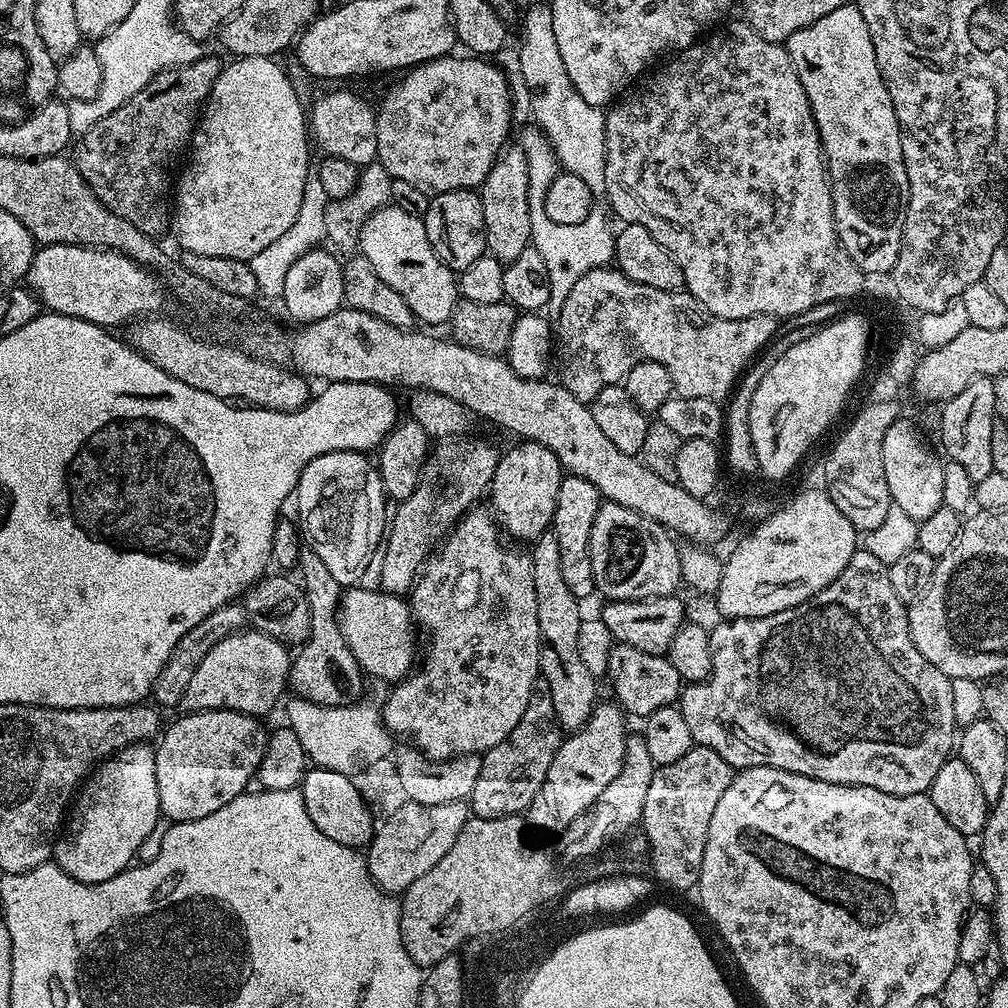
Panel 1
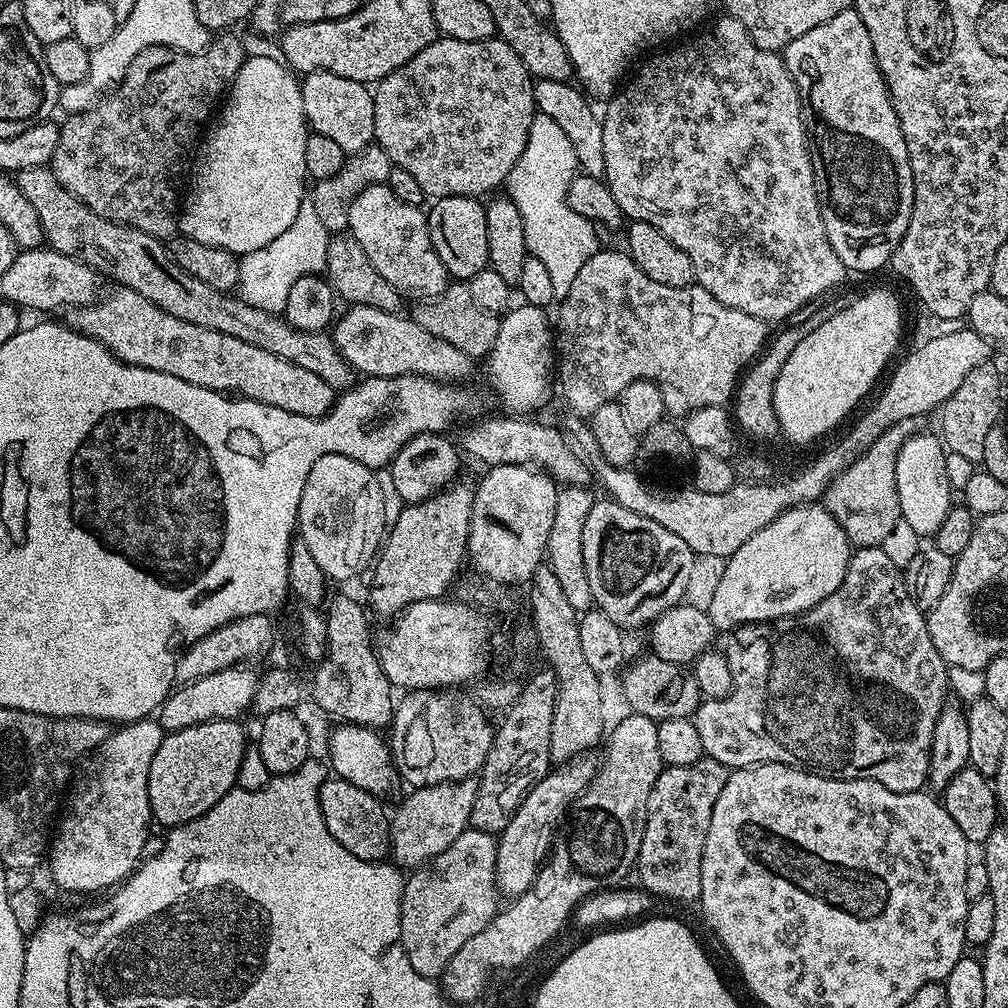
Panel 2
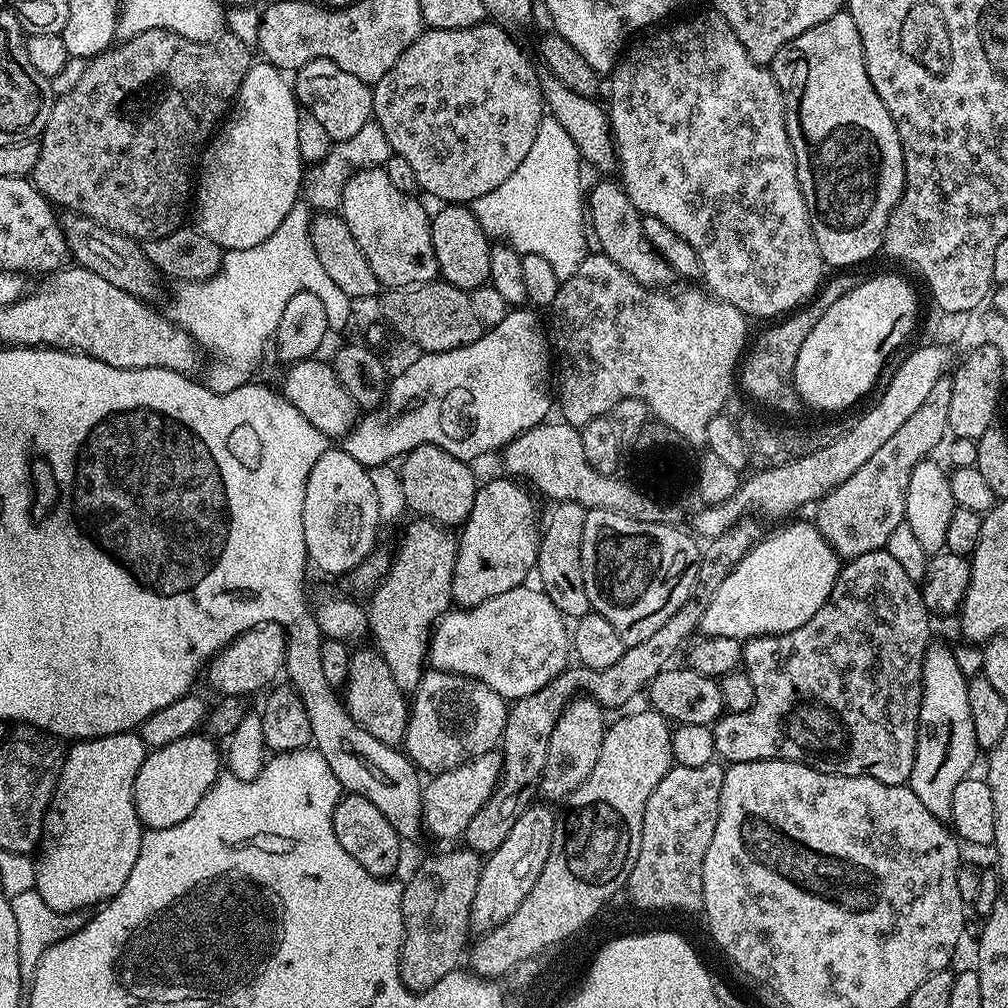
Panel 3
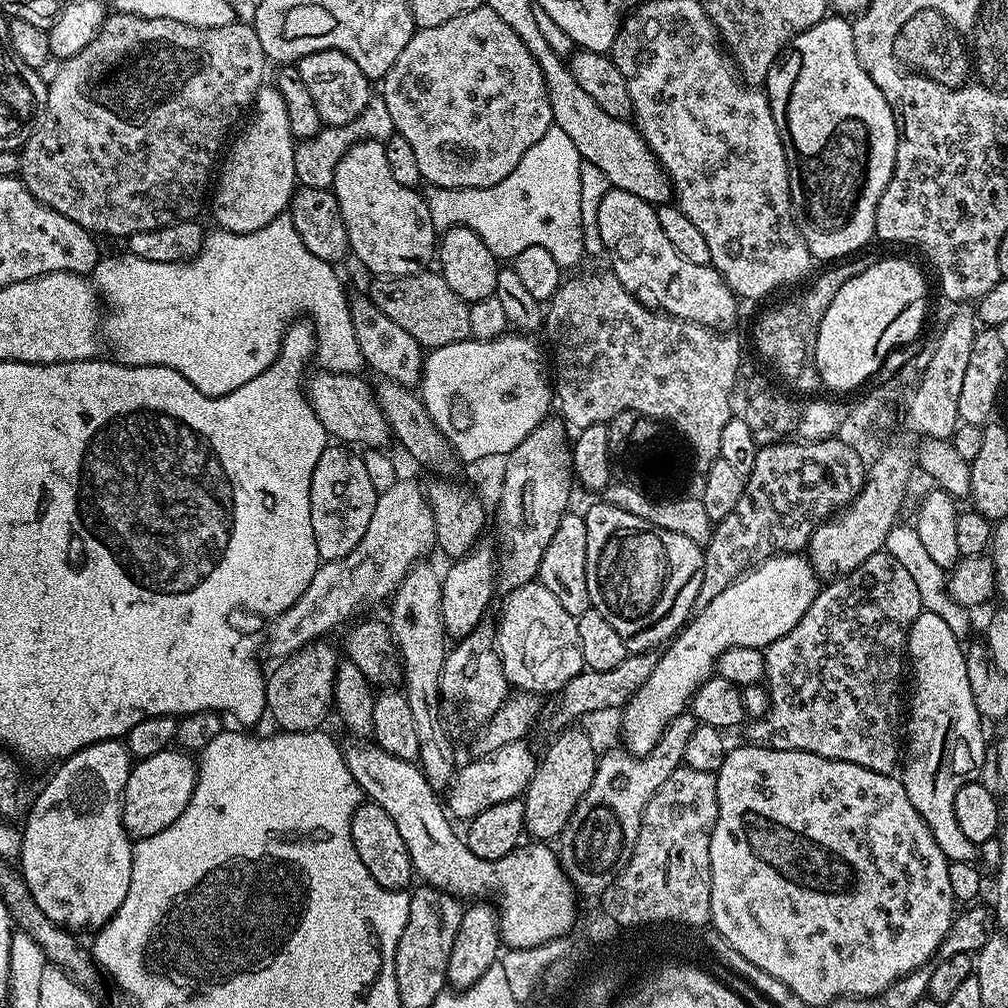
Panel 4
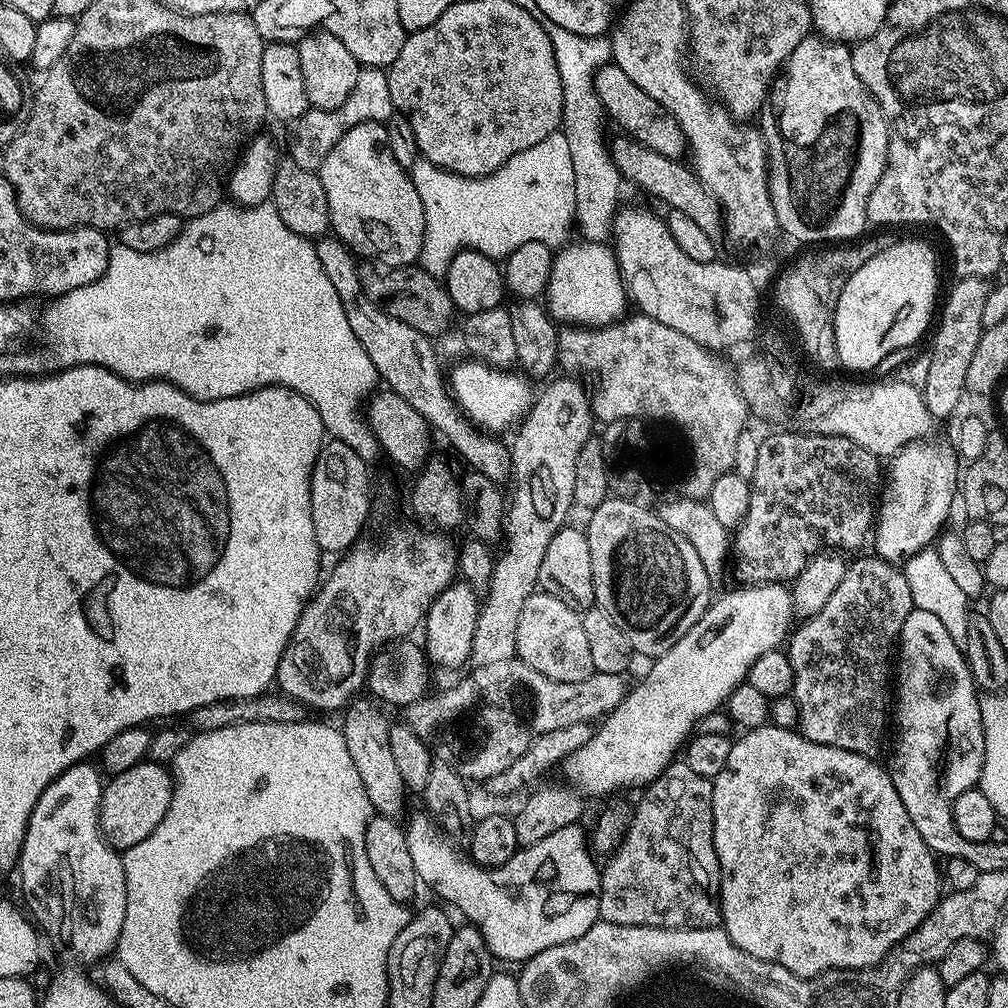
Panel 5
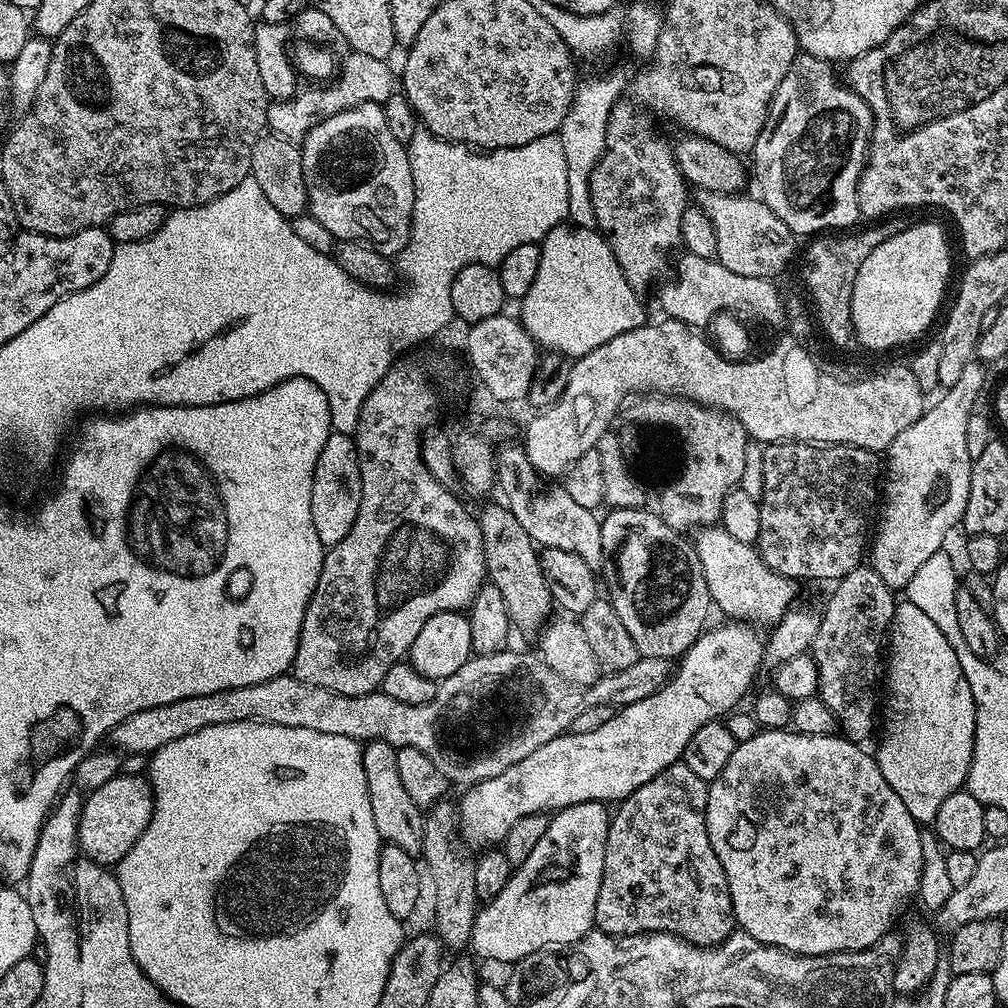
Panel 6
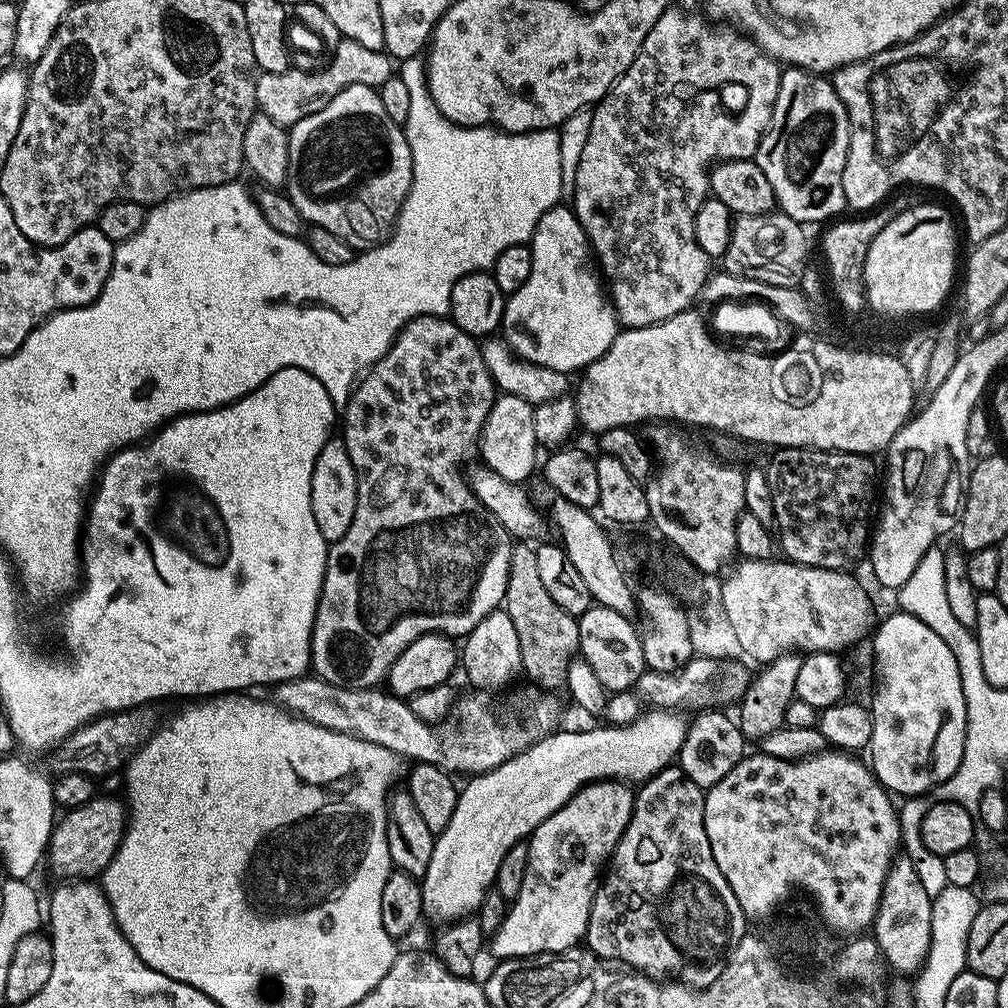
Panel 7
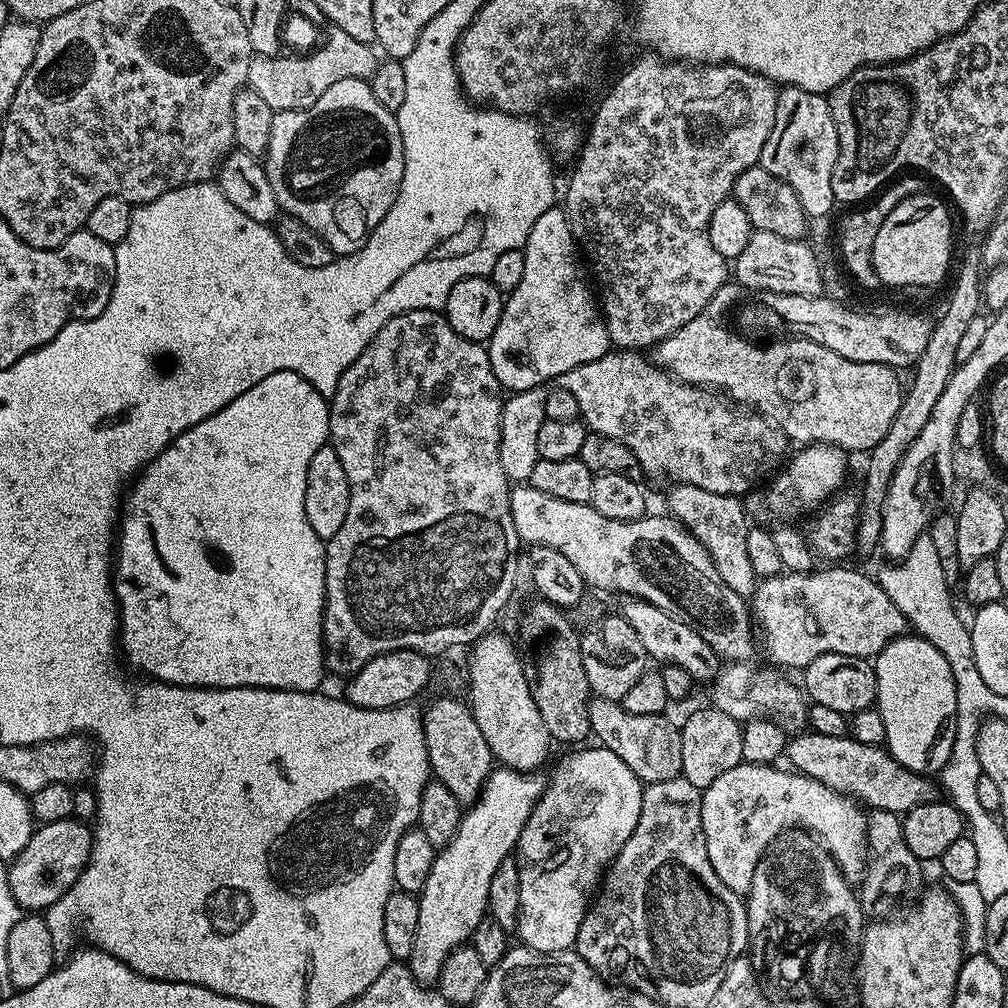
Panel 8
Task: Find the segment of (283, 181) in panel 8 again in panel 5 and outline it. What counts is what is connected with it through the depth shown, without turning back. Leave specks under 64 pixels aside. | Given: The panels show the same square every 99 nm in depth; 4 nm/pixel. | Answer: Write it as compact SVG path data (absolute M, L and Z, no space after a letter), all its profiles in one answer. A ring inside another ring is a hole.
M362 122L338 138L338 146L326 154L318 169L330 210L331 231L357 257L391 268L412 266L419 261L426 214L411 175L390 151L384 124Z

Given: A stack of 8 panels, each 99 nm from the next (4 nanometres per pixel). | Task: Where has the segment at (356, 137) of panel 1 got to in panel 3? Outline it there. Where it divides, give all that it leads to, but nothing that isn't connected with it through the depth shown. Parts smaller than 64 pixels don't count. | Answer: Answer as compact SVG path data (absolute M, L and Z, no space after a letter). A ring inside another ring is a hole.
M311 60L295 69L294 91L303 111L318 118L334 142L354 138L354 134L373 119L372 88L354 78L354 74L346 74L346 70L332 60Z

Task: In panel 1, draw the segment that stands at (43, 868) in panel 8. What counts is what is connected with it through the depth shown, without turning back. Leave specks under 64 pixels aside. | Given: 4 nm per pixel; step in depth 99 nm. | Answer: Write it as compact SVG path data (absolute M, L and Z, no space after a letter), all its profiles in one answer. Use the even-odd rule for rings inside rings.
M225 708L213 712L190 712L181 717L181 720L174 721L169 728L167 725L163 729L159 737L160 744L155 745L160 815L167 819L169 816L169 821L172 822L206 818L206 814L222 810L222 806L241 796L260 769L270 735L269 729L264 729L257 717L231 712Z

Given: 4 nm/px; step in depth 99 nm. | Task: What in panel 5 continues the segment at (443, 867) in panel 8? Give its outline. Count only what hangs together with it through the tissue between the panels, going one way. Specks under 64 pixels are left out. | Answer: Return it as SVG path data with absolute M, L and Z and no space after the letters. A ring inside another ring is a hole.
M784 584L736 587L740 588L725 596L717 595L702 618L698 618L698 622L694 622L694 626L690 626L690 630L686 630L686 634L682 634L682 638L670 646L670 650L649 663L652 665L641 678L640 684L633 683L626 698L622 698L622 702L618 702L618 706L603 717L599 725L601 728L593 731L590 742L586 742L582 750L574 750L574 754L562 761L563 779L569 785L591 797L608 796L619 788L632 788L635 784L651 784L673 763L678 751L693 735L697 722L706 718L706 714L719 712L727 705L730 694L747 681L750 666L754 666L756 659L767 652L777 651L787 641L794 621L791 591Z

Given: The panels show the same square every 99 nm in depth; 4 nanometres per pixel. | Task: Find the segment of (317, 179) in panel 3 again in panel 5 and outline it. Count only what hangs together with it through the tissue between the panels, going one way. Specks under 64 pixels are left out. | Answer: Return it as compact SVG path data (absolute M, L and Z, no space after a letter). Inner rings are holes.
M361 67L358 74L356 89L346 98L342 106L334 110L322 110L321 108L309 107L302 118L298 118L291 125L292 133L288 136L287 155L295 164L302 166L302 170L316 172L322 166L326 154L338 146L338 138L346 134L346 130L354 130L362 122L374 122L375 124L384 124L394 115L392 99L390 98L390 82L388 74L382 68Z

